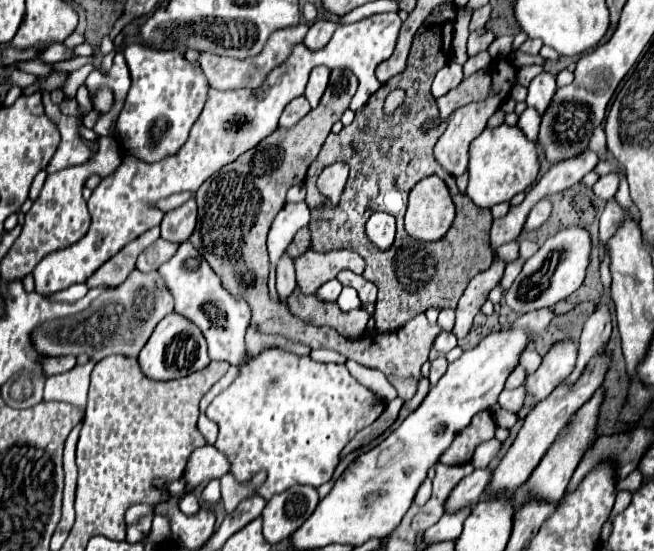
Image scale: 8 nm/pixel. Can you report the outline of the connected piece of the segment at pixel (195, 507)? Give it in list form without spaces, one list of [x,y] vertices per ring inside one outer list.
[[[188,493],[182,501],[180,501],[180,511],[186,515],[196,515],[200,511],[200,503],[196,499],[194,493]]]

